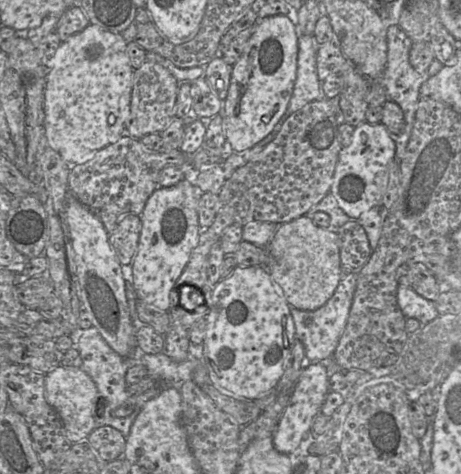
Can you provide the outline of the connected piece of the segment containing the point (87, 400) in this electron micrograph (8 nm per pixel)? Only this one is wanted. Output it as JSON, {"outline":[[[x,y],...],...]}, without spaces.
{"outline":[[[60,364],[45,375],[45,398],[59,415],[68,439],[73,444],[86,441],[96,428],[98,391],[91,377],[81,367]]]}

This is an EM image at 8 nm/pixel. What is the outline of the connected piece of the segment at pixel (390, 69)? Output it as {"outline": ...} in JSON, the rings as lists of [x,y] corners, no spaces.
{"outline":[[[389,24],[387,28],[387,42],[388,56],[386,68],[378,81],[385,88],[387,97],[396,102],[404,112],[405,129],[401,134],[393,136],[396,142],[395,160],[397,160],[398,164],[400,165],[401,160],[404,157],[415,121],[415,114],[421,97],[420,88],[423,82],[429,78],[429,75],[428,72],[425,74],[417,72],[411,65],[409,61],[409,53],[414,41],[404,32],[399,24]]]}

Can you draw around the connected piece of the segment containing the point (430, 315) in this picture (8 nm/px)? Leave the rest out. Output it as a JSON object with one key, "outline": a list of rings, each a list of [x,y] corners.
{"outline":[[[398,285],[398,304],[406,318],[416,318],[425,325],[438,315],[435,302],[419,295],[411,286]]]}

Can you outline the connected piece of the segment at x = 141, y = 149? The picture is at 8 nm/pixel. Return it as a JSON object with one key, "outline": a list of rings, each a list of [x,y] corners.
{"outline":[[[123,136],[100,149],[89,161],[70,169],[68,193],[93,212],[111,234],[126,214],[140,216],[147,199],[159,187],[159,173],[164,167],[187,165],[188,161],[188,155],[180,149],[158,152],[147,148],[139,139]]]}

